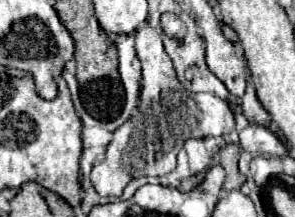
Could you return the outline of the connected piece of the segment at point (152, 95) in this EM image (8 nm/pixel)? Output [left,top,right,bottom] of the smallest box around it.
[91,24,235,198]

